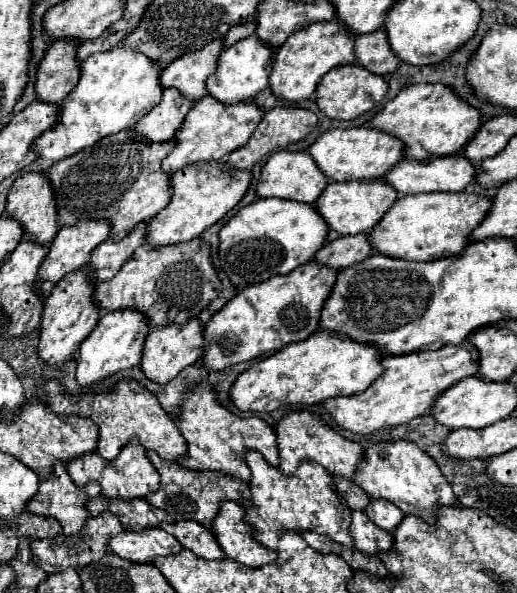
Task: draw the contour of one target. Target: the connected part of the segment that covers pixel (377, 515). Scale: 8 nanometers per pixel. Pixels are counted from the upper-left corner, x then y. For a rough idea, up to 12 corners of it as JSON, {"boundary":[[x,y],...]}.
{"boundary":[[371,500],[365,514],[375,526],[395,532],[405,518],[391,502]]}

